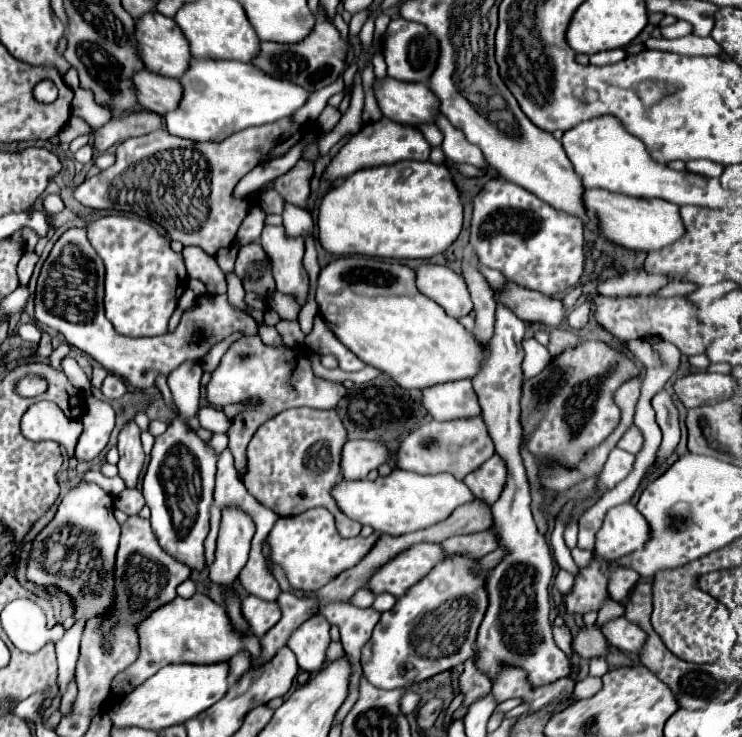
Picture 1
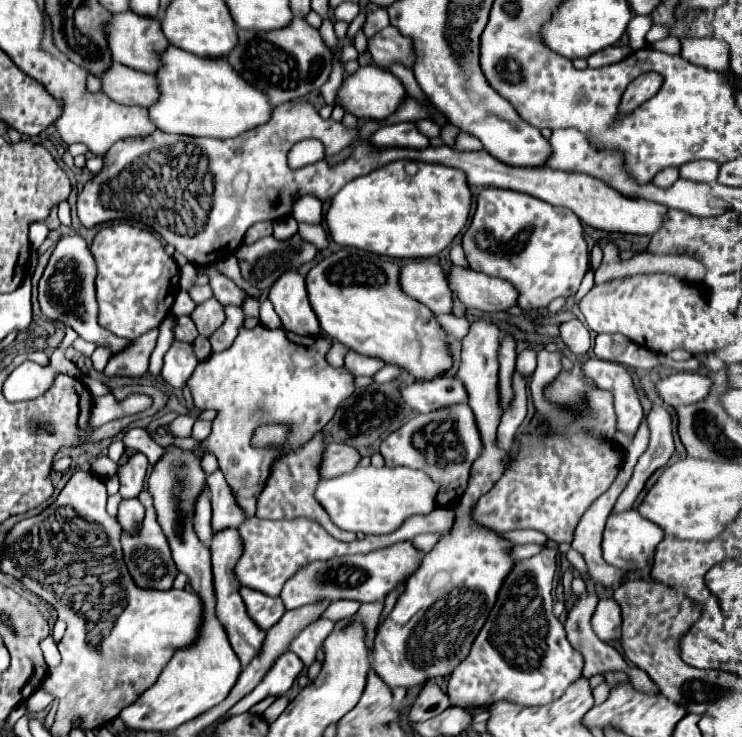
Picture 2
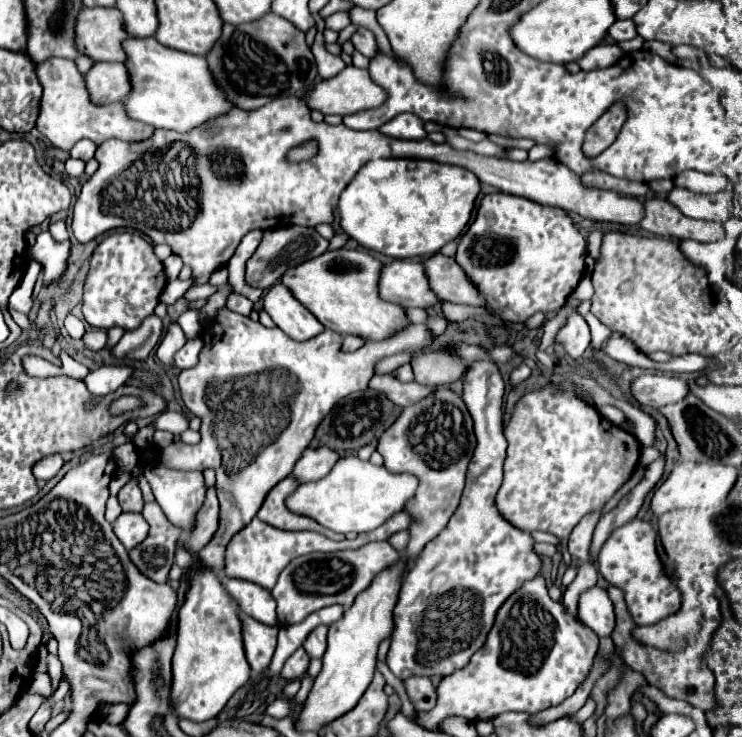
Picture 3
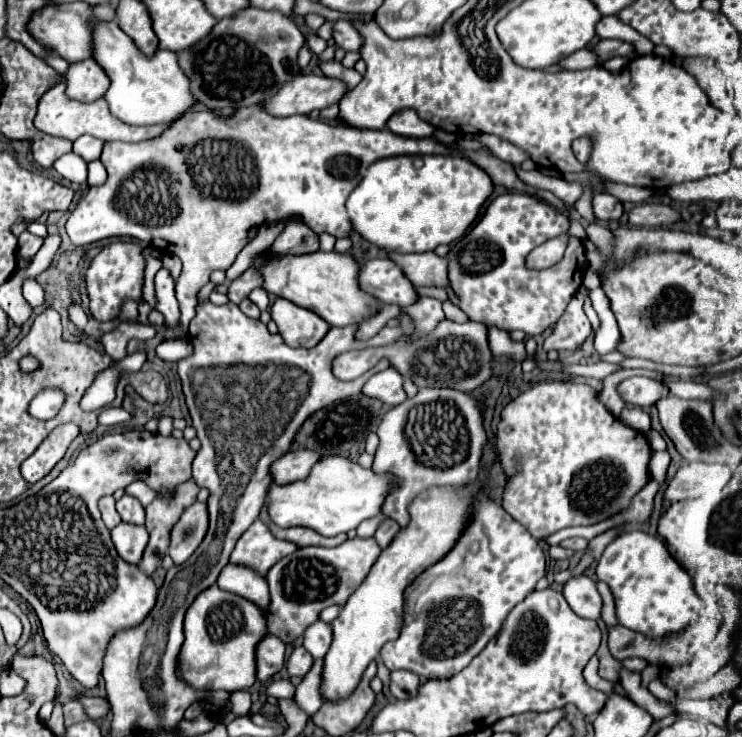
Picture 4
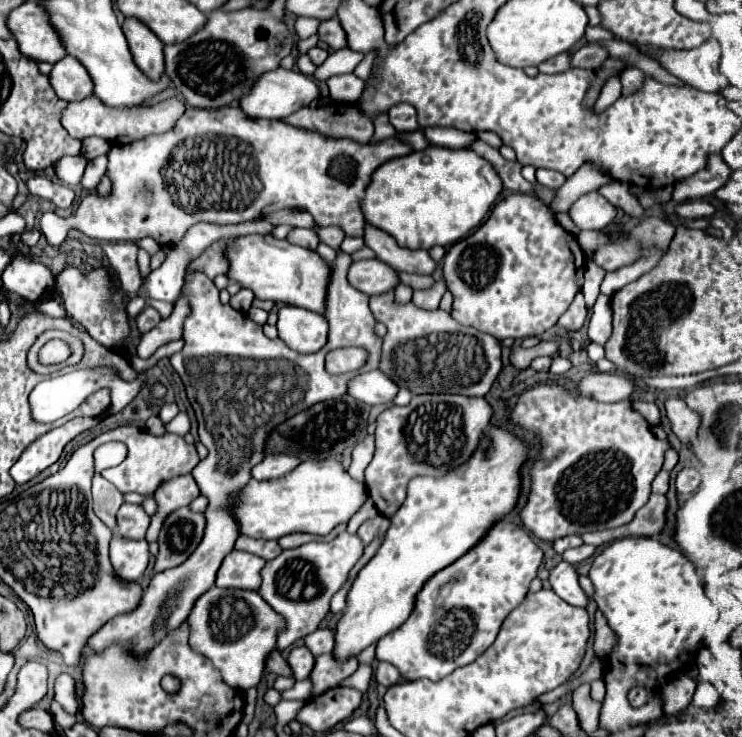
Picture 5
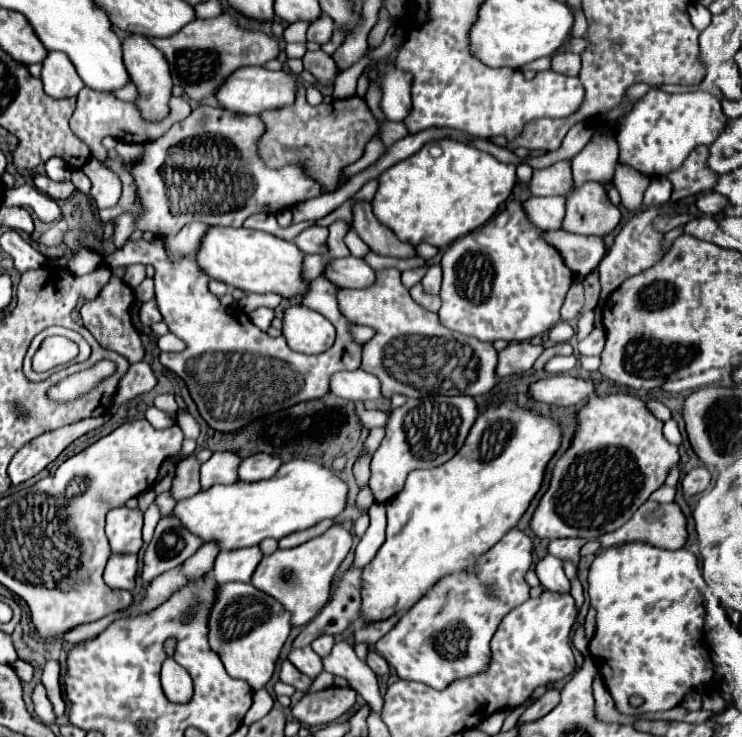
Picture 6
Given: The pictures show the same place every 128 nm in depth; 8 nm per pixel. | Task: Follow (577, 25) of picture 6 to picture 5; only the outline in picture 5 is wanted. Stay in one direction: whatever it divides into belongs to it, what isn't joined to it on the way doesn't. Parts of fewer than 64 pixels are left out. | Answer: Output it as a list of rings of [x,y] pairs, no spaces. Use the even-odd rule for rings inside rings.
[[[586,26],[584,30],[584,38],[588,42],[600,42],[600,40],[618,40],[614,34],[604,28],[598,28],[598,26]]]

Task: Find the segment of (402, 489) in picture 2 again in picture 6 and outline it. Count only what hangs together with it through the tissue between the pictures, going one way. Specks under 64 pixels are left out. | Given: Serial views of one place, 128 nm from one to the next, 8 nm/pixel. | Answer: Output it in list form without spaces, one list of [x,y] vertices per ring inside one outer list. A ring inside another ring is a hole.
[[[292,460],[280,466],[276,476],[268,480],[260,480],[260,482],[238,480],[236,484],[216,484],[208,490],[200,490],[198,494],[176,502],[170,516],[176,516],[188,532],[192,532],[202,540],[202,544],[216,542],[220,550],[236,550],[236,548],[256,546],[266,538],[280,540],[282,536],[288,536],[298,530],[306,530],[324,518],[336,518],[346,506],[346,494],[348,494],[348,486],[332,470],[312,460]]]

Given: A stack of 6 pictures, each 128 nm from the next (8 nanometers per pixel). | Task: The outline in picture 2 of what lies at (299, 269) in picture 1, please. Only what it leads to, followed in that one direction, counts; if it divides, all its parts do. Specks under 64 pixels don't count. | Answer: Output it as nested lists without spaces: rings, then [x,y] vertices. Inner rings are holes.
[[[292,216],[274,222],[273,236],[280,238],[280,240],[286,240],[288,236],[294,236],[296,232],[298,232],[298,222]],[[284,272],[272,284],[268,300],[272,302],[282,326],[298,336],[318,336],[320,324],[308,304],[304,276],[300,272]]]

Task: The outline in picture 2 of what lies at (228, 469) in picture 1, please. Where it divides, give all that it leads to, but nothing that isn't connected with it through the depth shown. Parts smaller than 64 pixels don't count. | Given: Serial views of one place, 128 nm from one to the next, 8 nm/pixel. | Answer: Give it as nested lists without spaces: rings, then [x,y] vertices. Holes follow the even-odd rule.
[[[218,470],[208,476],[208,486],[212,494],[212,532],[222,532],[226,528],[238,528],[240,522],[246,520],[244,512],[240,512],[236,500],[232,498],[232,490],[228,488],[224,474]]]

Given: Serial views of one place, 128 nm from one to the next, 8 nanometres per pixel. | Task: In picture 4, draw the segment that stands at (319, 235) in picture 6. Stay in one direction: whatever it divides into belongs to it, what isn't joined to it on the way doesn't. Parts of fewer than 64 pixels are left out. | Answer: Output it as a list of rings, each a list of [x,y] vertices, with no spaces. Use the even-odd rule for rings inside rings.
[[[290,222],[282,230],[282,234],[276,238],[276,242],[270,246],[270,254],[310,254],[316,252],[318,246],[318,234],[314,234],[306,224]]]

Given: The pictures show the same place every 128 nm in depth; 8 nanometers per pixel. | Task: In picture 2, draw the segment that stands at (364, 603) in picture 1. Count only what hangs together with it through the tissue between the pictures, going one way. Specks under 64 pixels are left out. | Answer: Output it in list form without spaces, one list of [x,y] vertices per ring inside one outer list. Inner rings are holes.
[[[340,600],[340,602],[332,602],[332,606],[326,608],[326,612],[320,616],[320,618],[328,618],[330,622],[340,622],[348,616],[354,616],[358,612],[358,604],[352,602],[352,600]]]

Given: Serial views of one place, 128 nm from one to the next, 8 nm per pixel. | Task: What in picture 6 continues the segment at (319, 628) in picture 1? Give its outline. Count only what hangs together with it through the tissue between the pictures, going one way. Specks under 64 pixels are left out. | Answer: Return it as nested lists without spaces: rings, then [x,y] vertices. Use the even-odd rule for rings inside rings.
[[[320,636],[312,642],[312,650],[318,652],[318,656],[328,656],[330,650],[334,646],[334,638],[332,636]]]

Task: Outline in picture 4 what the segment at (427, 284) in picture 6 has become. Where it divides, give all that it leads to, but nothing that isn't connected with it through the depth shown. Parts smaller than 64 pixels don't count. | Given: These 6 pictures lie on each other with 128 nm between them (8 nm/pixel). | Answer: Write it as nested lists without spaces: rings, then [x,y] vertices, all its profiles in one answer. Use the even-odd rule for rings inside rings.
[[[420,296],[414,304],[406,306],[406,312],[414,318],[416,322],[416,332],[432,332],[432,328],[444,320],[442,312],[442,302],[438,298],[426,298]]]

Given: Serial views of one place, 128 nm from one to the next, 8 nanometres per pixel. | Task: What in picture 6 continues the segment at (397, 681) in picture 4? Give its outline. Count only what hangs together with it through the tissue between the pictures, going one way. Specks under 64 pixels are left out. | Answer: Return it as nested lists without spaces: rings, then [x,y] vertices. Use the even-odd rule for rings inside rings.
[[[368,650],[368,654],[366,654],[366,664],[368,664],[368,666],[374,670],[374,674],[378,674],[378,676],[384,676],[384,674],[390,672],[388,662],[386,662],[376,650]]]

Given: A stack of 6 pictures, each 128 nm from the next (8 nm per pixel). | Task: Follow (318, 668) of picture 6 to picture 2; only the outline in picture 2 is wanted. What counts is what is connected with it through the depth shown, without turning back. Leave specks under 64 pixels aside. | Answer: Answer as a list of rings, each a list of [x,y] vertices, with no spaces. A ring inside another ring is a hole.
[[[290,650],[284,652],[274,662],[274,666],[264,676],[264,680],[248,696],[244,696],[244,700],[240,700],[240,704],[236,704],[236,708],[232,708],[232,712],[228,716],[232,716],[232,714],[236,716],[240,712],[248,712],[254,704],[258,704],[266,696],[282,696],[294,684],[294,680],[298,678],[302,668],[304,668],[304,664],[294,652],[290,652]]]

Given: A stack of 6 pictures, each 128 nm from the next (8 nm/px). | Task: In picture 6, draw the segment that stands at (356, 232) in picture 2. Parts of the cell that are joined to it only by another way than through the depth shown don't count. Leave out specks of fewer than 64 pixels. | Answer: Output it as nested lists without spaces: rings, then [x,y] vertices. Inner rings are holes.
[[[444,138],[440,142],[424,144],[416,154],[382,172],[380,188],[372,200],[372,206],[374,206],[376,218],[382,224],[386,224],[402,242],[408,242],[414,246],[420,242],[428,242],[436,248],[446,248],[460,236],[466,236],[468,232],[486,224],[498,212],[500,204],[508,200],[514,184],[516,184],[514,164],[498,162],[494,156],[470,144]]]

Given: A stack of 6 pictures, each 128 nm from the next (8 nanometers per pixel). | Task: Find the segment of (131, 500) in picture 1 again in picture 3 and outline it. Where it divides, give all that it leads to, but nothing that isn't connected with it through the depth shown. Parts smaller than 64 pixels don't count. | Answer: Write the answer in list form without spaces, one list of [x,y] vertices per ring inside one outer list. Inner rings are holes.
[[[124,512],[114,522],[114,534],[130,552],[132,548],[136,548],[136,544],[144,542],[144,538],[148,536],[148,522],[142,518],[142,514]]]

